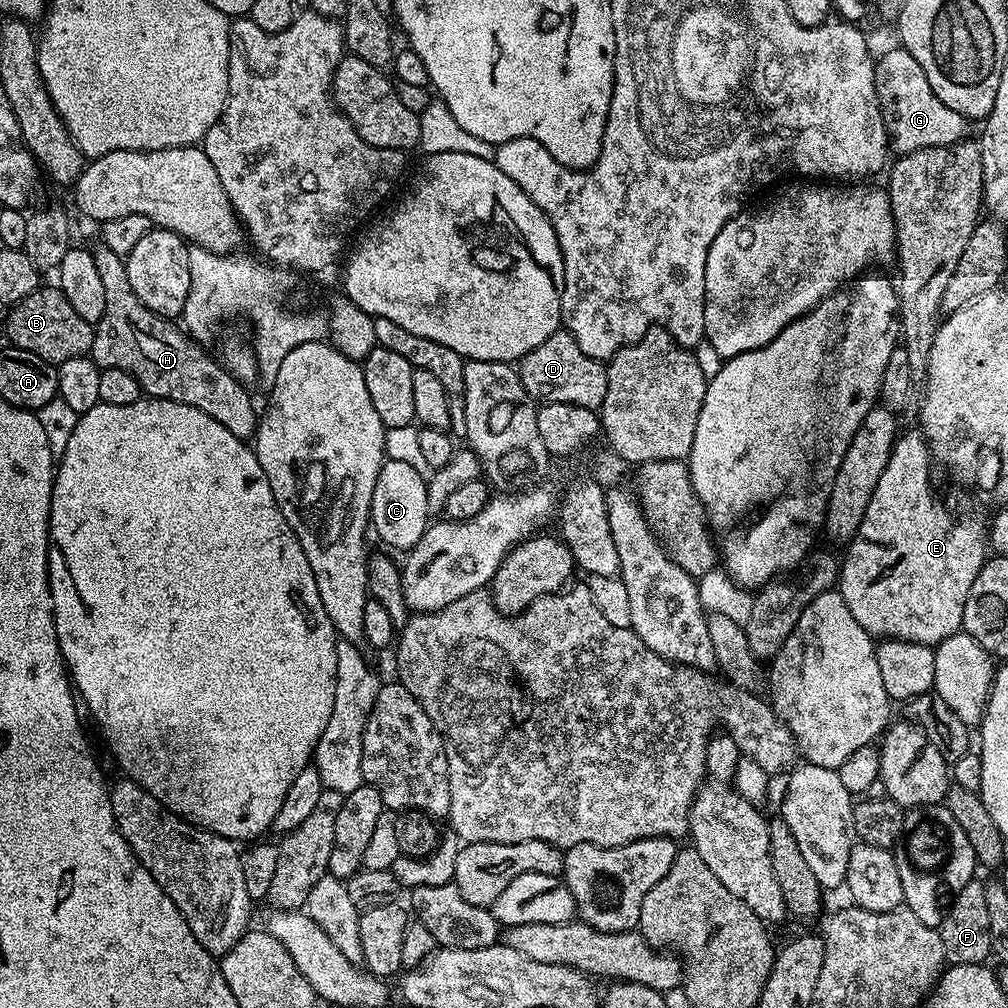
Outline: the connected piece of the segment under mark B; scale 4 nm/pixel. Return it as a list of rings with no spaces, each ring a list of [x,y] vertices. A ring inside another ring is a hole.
[[[42,286],[34,290],[34,294],[28,294],[22,302],[11,305],[7,312],[4,332],[11,347],[30,350],[30,354],[38,354],[38,358],[57,366],[67,359],[87,357],[91,353],[96,337],[94,326],[75,312],[74,306],[70,306],[66,294],[58,286]]]

